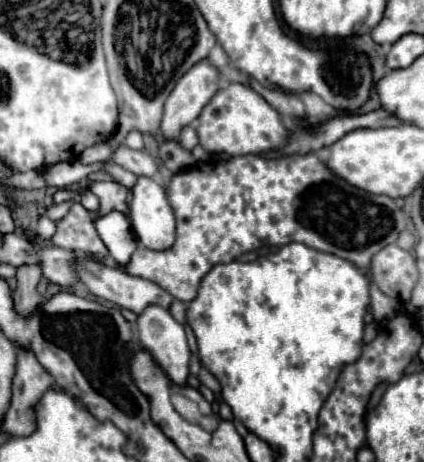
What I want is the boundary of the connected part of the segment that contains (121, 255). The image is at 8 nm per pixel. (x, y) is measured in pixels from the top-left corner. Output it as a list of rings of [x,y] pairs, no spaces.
[[[108,212],[104,216],[98,216],[94,220],[94,226],[106,248],[112,248],[112,258],[120,266],[125,266],[136,250],[136,238],[126,216],[122,212]]]

